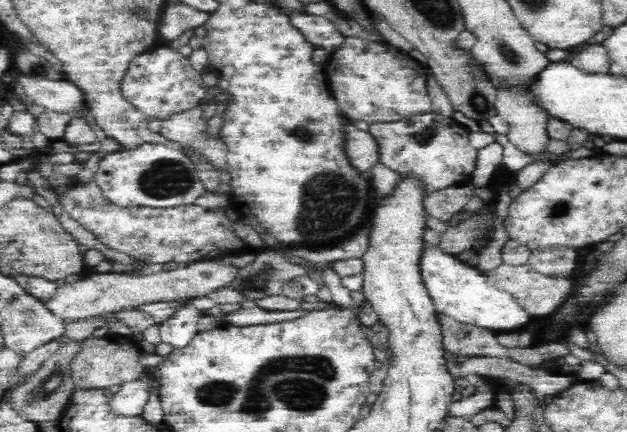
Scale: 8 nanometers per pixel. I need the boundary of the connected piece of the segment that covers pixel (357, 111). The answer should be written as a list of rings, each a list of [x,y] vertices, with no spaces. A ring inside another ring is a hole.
[[[347,37],[347,43],[333,53],[327,65],[327,77],[331,81],[331,91],[335,93],[343,115],[349,122],[361,120],[371,125],[373,123],[384,123],[400,121],[403,117],[412,117],[430,110],[430,97],[426,86],[426,73],[424,63],[417,62],[407,53],[387,43],[367,43],[356,37]]]

